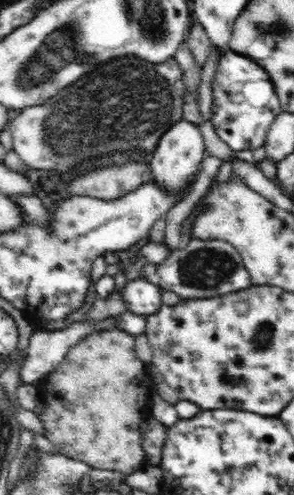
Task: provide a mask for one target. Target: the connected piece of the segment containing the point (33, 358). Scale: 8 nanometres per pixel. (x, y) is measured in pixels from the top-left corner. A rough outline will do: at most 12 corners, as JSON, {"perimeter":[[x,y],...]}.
{"perimeter":[[116,317],[32,333],[20,384],[38,385],[87,335],[116,328]]}

